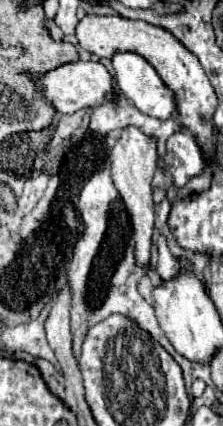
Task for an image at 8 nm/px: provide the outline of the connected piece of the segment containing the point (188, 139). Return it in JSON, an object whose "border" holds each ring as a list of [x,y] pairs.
{"border":[[[174,133],[166,141],[166,155],[164,155],[164,171],[172,173],[174,185],[180,189],[184,187],[194,175],[204,171],[204,157],[200,145],[196,143],[192,133]]]}

